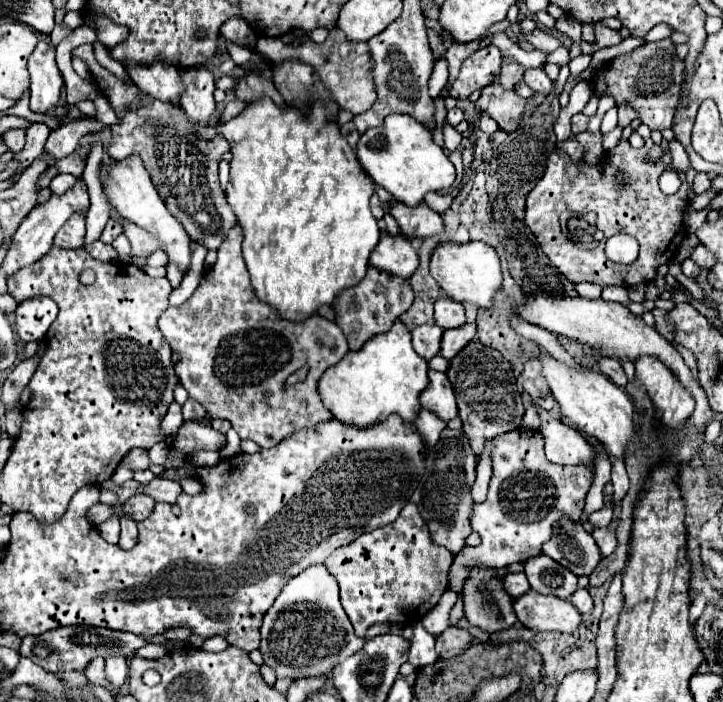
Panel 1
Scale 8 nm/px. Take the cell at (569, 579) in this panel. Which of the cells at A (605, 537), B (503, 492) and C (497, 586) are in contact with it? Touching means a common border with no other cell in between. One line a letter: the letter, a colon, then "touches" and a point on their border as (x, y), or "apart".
A: apart
B: touches (532, 557)
C: apart

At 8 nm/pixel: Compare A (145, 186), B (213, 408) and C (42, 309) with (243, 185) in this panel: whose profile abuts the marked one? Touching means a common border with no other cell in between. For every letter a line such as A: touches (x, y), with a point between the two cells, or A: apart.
A: apart
B: touches (255, 292)
C: apart

